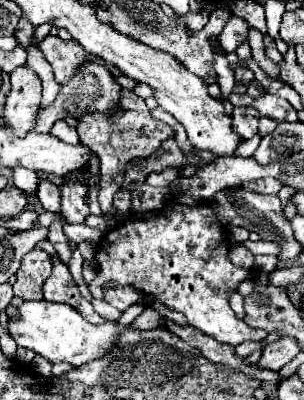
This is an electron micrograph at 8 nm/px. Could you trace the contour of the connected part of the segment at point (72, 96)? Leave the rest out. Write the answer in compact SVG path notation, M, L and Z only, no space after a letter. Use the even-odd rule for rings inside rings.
M100 59L84 61L70 81L60 83L60 91L58 91L54 103L38 111L34 131L36 133L48 133L58 119L80 117L80 115L84 115L88 111L108 111L108 107L112 107L116 97L120 97L120 91L122 91L122 87L112 79L112 73L108 71L108 67Z

